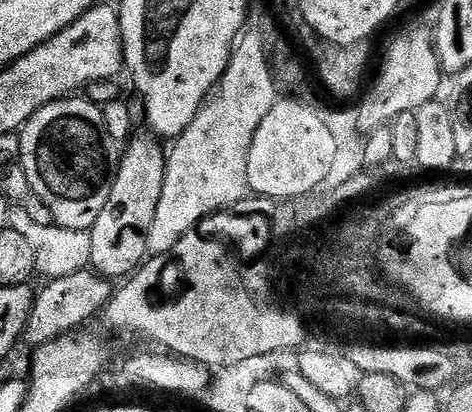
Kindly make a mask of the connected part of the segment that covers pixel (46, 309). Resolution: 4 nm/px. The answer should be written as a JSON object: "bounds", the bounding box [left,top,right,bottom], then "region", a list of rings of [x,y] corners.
{"bounds":[22,268,113,348],"region":[[[88,268],[73,275],[52,278],[48,285],[35,295],[33,312],[29,312],[27,327],[23,333],[22,341],[28,342],[31,348],[38,348],[57,340],[61,336],[78,331],[91,317],[102,315],[106,305],[111,301],[113,286],[103,275],[95,273]]]}

